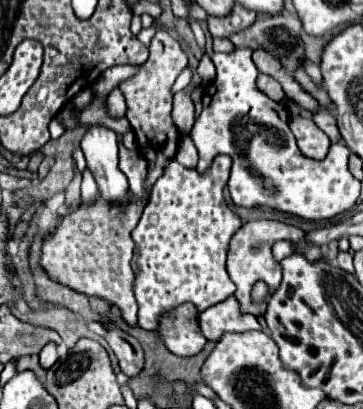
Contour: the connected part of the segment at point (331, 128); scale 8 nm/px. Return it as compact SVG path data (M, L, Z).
M319 107L319 109L313 113L313 121L315 121L315 125L317 125L323 133L327 133L327 137L331 139L331 143L339 143L339 141L341 141L341 139L339 139L339 131L337 131L337 123L335 123L335 117L333 117L327 109Z

